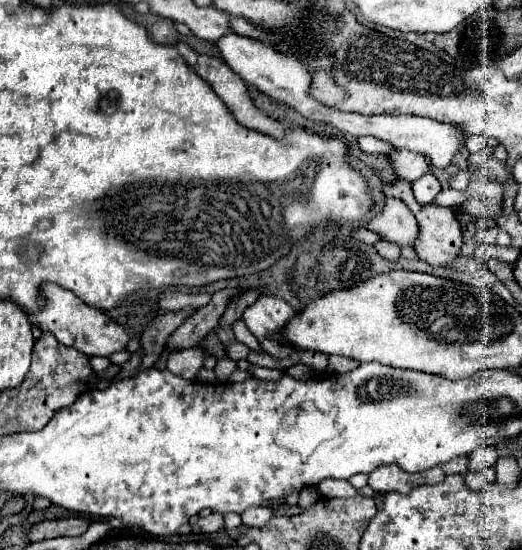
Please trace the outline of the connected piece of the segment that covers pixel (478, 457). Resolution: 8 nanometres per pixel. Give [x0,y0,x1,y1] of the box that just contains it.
[468,445,498,471]

